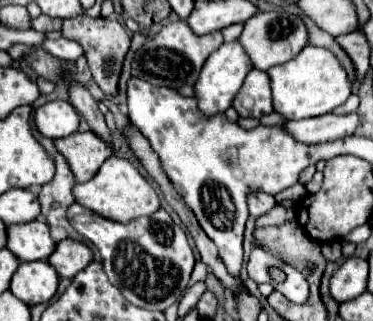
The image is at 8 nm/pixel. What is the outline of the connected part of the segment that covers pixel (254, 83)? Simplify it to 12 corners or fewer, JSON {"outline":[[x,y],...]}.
{"outline":[[251,70],[233,100],[243,118],[271,114],[269,76]]}

